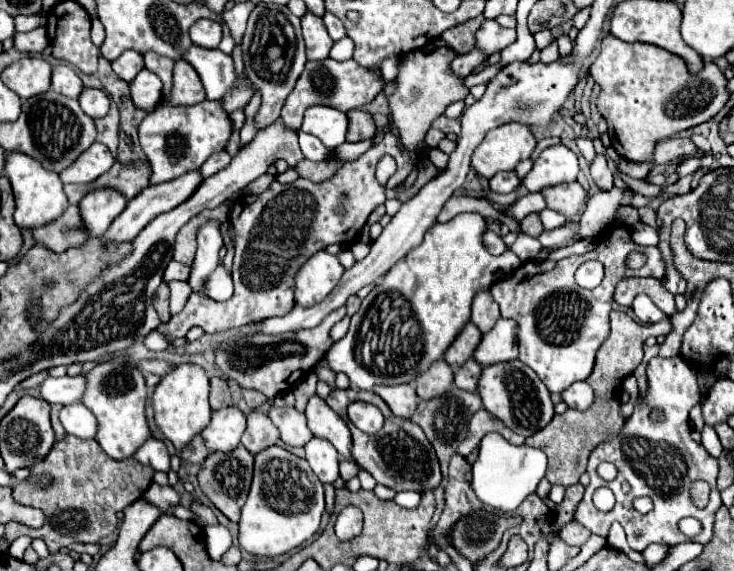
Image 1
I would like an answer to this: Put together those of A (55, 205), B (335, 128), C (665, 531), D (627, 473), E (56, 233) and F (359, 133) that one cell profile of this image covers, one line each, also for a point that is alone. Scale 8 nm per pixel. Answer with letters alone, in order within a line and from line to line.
A
B
C D
E
F

